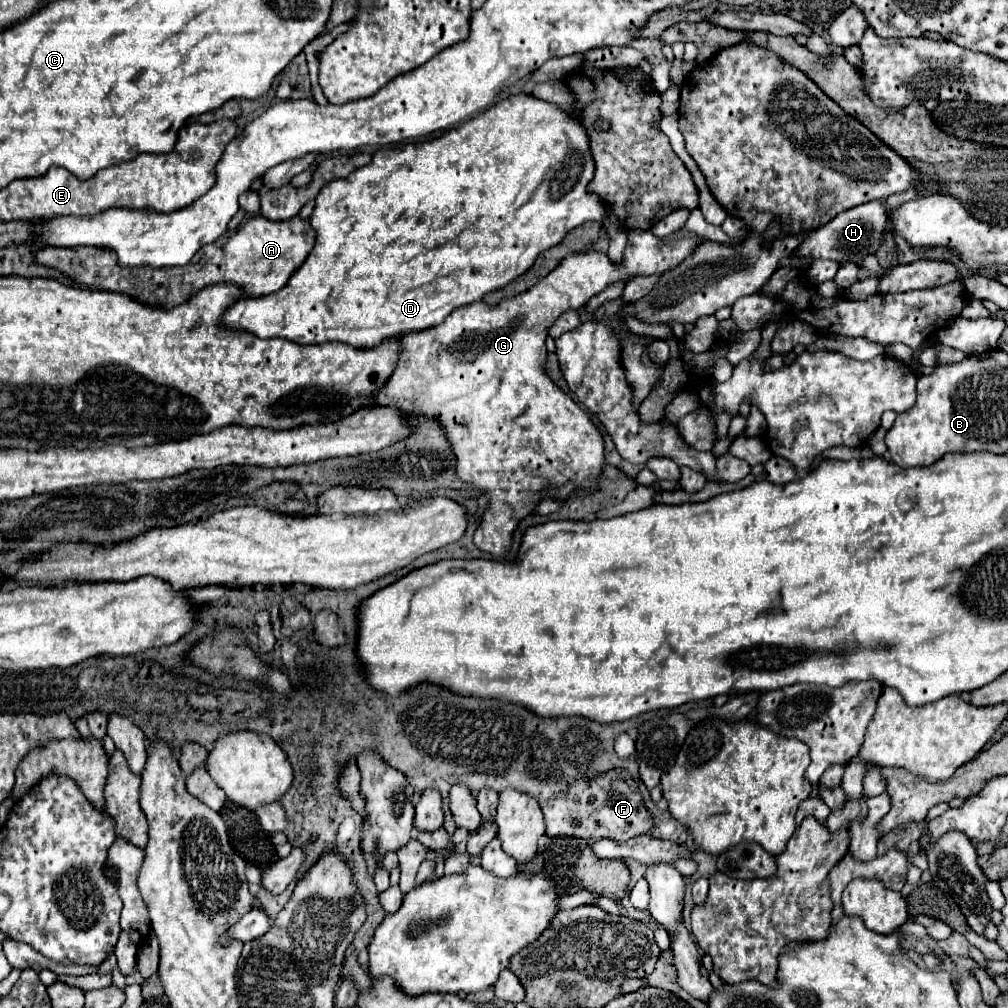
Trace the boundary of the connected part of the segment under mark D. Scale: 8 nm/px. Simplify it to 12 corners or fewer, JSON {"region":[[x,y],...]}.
{"region":[[514,94],[326,184],[228,328],[372,348],[602,222],[582,124]]}

